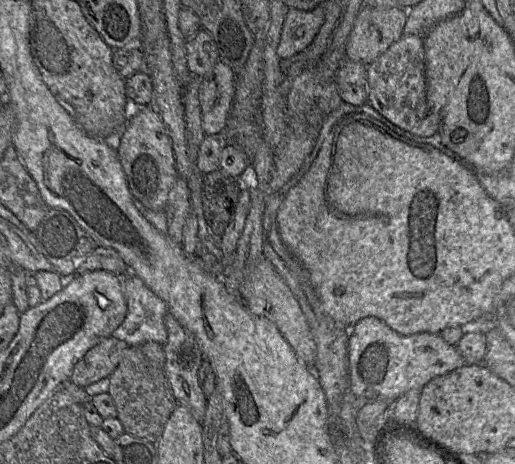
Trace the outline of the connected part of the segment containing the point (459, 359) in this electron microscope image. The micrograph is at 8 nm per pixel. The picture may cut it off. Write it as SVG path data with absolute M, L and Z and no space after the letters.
M376 317L363 318L349 329L348 371L350 391L359 400L359 408L366 403L375 401L396 401L406 392L412 389L422 390L432 379L463 366L465 366L465 360L457 348L447 344L440 334L424 332L402 336Z

